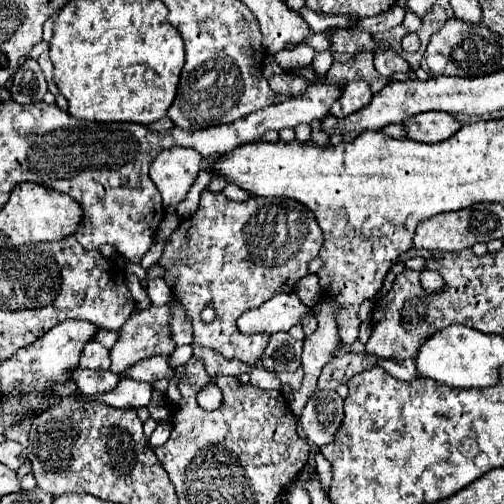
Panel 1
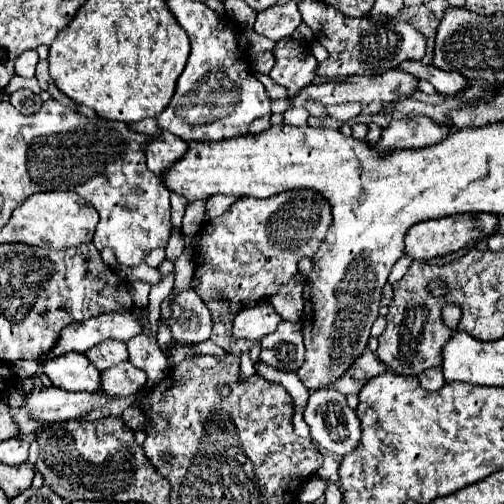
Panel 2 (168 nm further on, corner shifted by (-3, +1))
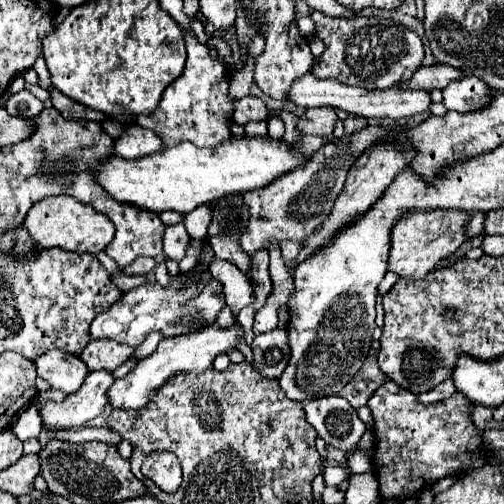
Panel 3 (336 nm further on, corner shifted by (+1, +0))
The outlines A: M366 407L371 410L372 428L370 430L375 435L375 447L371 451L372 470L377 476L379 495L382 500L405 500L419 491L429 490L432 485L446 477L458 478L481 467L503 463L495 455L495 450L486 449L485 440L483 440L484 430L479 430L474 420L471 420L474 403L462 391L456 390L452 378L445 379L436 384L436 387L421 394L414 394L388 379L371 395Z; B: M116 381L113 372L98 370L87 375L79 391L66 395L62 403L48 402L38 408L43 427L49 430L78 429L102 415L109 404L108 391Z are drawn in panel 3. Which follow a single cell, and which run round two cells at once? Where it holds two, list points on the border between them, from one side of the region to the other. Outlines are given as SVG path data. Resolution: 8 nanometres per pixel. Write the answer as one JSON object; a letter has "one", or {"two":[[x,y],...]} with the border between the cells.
{"A":{"two":[[455,389],[453,394],[431,403],[421,402],[417,398],[418,394]]},"B":"one"}

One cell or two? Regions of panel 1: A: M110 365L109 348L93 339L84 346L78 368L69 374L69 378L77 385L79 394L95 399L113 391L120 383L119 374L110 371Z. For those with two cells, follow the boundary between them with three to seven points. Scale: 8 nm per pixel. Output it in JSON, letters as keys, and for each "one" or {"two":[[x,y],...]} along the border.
{"A":{"two":[[78,368],[96,370],[109,368]]}}

